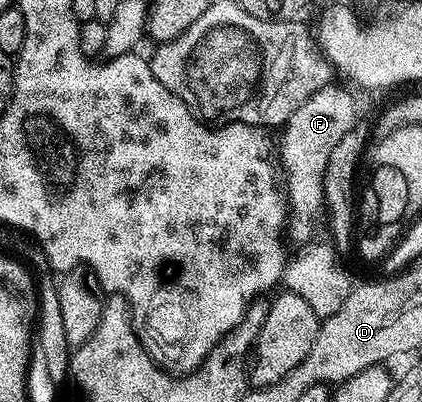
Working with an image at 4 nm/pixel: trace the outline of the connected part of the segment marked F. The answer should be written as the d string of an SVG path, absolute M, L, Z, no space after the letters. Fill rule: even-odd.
M330 83L322 87L319 91L315 91L315 95L311 95L311 99L307 99L307 103L303 103L303 107L299 107L299 111L295 111L295 115L291 115L291 119L285 122L281 137L281 145L279 141L279 165L285 168L285 177L283 173L283 189L287 194L287 233L293 237L309 237L314 236L312 225L317 220L322 220L323 210L326 208L324 195L324 171L327 170L327 161L330 158L331 151L339 144L339 139L351 131L353 124L358 120L357 105L353 102L353 97L345 89L340 89L337 83Z

